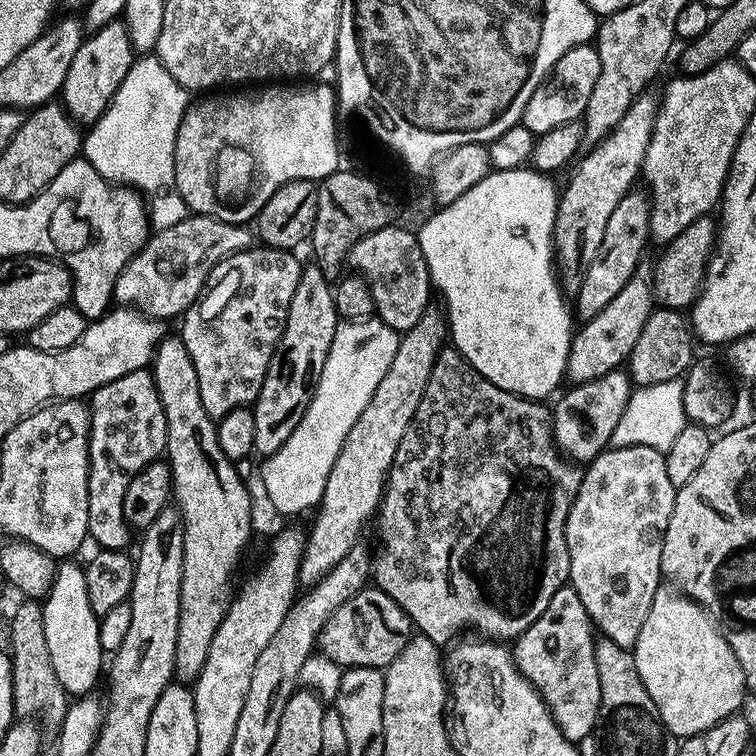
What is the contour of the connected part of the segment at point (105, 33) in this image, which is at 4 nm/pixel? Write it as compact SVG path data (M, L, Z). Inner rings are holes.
M114 19L108 25L85 35L78 46L78 54L74 54L74 62L70 62L70 70L66 70L62 89L63 108L77 125L91 126L107 110L118 86L132 69L133 59L130 34L123 19Z

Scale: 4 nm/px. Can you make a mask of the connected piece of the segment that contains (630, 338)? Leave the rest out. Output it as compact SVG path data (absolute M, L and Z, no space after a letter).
M642 262L636 273L618 290L618 294L594 318L583 321L575 329L572 345L568 347L567 379L573 385L585 384L594 378L602 378L602 374L617 371L627 361L630 350L634 350L634 342L638 342L638 334L642 334L642 326L646 326L646 318L650 318L654 307L652 291L653 265Z

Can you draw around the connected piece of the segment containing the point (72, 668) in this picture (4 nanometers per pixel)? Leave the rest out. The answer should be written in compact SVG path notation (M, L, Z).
M64 562L57 567L56 578L52 581L52 588L42 605L45 618L46 641L47 645L50 646L50 655L54 664L54 671L56 671L58 676L58 682L64 687L69 697L79 698L89 695L95 689L92 687L99 680L102 680L100 667L103 664L105 667L106 653L100 644L100 621L90 606L90 598L86 592L86 578L84 577L83 567L79 563L77 565L72 563L76 562Z

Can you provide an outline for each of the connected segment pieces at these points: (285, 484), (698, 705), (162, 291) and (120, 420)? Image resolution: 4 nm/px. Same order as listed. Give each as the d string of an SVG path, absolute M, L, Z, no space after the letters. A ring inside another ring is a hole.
M378 318L345 319L337 327L326 366L322 366L322 374L316 382L306 414L298 422L294 434L278 445L274 455L263 461L260 480L264 483L264 492L282 515L311 513L319 505L334 458L338 458L338 450L342 450L342 442L346 442L350 426L358 422L358 414L366 410L366 402L374 398L378 382L382 382L386 370L390 370L400 337L401 333Z
M662 586L650 602L650 614L642 622L642 631L638 633L636 647L631 649L634 662L638 666L638 678L646 686L646 694L654 698L662 722L677 738L687 738L699 732L710 730L728 717L737 715L744 704L744 666L741 657L728 645L728 640L719 632L717 621L709 616L699 604L683 592L672 586Z
M189 214L175 226L153 231L136 256L131 256L118 274L112 299L120 306L135 306L161 322L170 316L183 317L184 311L196 303L210 270L230 254L251 248L254 232L242 224L222 222L213 216Z
M139 368L138 370L134 370L130 374L122 374L122 378L114 378L114 382L106 382L102 387L98 390L94 390L90 397L90 403L88 404L88 535L94 541L97 540L97 545L100 548L119 548L121 550L127 549L128 544L128 535L130 535L130 529L124 520L124 515L122 514L122 498L126 494L126 486L130 486L130 482L134 478L134 474L138 474L145 466L151 464L153 462L159 461L161 457L165 455L166 449L168 447L168 435L166 434L166 414L162 410L162 398L158 398L158 386L154 382L154 378L152 377L151 371L148 368Z

